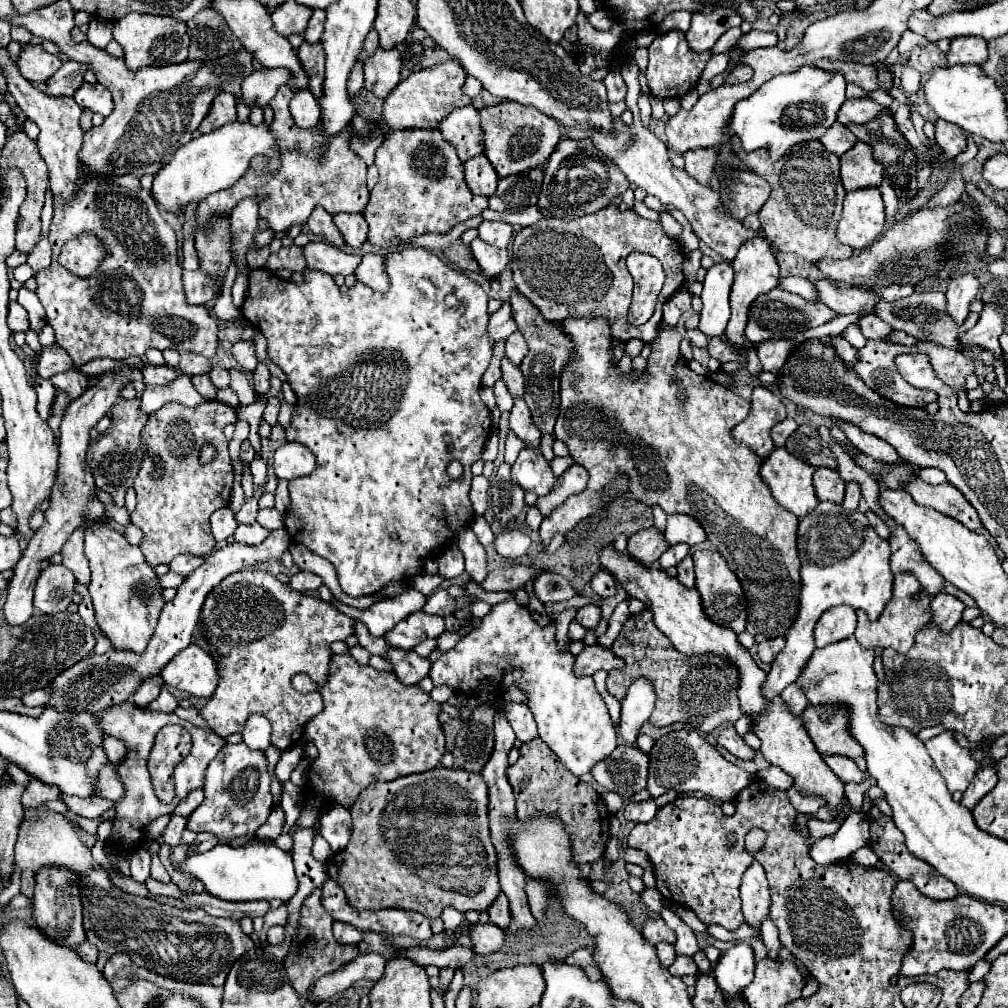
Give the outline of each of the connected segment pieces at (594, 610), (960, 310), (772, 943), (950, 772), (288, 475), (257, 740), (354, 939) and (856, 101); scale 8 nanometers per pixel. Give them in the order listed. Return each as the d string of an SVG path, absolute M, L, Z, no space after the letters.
M584 606L578 610L576 614L576 620L584 626L584 628L596 628L598 622L602 620L602 610L598 606Z
M964 272L960 276L956 276L950 284L948 284L948 292L946 292L946 300L948 300L948 314L962 324L968 316L968 308L972 304L972 300L976 300L982 294L982 286L978 276Z
M766 920L762 924L762 942L768 948L768 958L778 960L782 946L780 946L780 940L778 940L778 928L774 928L772 920Z
M950 732L934 736L924 744L934 760L934 766L938 768L938 772L942 772L948 790L966 790L970 780L974 778L976 768L980 766L972 760L970 752L960 748Z
M286 442L274 452L274 472L282 480L294 480L314 470L314 454L298 442Z
M252 714L246 720L244 732L242 732L244 742L254 748L254 750L266 750L270 744L270 722L262 714Z
M334 922L332 930L334 930L334 938L342 944L358 944L368 934L368 932L362 932L350 924L344 924L344 922Z
M852 98L840 106L836 120L842 124L850 124L850 122L864 124L864 122L872 120L874 116L878 116L882 110L884 110L884 106L880 106L878 102L874 102L870 98Z

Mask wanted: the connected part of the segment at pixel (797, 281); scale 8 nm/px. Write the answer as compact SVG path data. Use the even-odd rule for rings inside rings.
M786 276L786 278L780 278L780 288L784 290L790 290L794 294L800 294L802 298L808 298L808 300L820 300L818 294L816 294L816 286L806 280L806 278L798 278L798 276Z

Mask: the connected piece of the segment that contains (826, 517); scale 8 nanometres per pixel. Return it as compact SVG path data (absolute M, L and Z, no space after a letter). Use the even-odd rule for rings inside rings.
M828 500L818 502L814 512L800 520L798 552L802 560L800 614L794 622L794 628L786 632L786 646L772 662L772 670L762 684L762 694L766 700L778 696L788 684L798 678L802 664L806 664L816 648L812 640L812 630L818 618L828 608L848 604L856 610L862 608L870 620L876 620L892 598L894 576L890 572L890 544L874 532L868 518L858 510L850 510L846 514L840 504Z

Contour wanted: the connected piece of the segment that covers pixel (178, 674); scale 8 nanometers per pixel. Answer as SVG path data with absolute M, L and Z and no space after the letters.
M190 644L178 652L162 670L160 676L172 688L186 692L188 696L208 698L218 686L216 662L200 646Z

